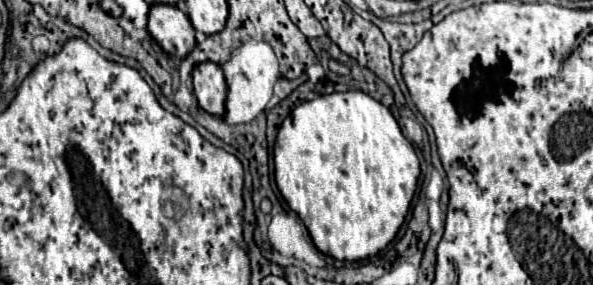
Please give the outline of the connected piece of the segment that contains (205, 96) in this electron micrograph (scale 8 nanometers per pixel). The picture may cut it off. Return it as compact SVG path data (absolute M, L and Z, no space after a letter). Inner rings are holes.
M214 62L196 64L192 80L194 80L194 96L198 98L200 108L206 110L208 114L222 116L226 100L226 82L222 68Z

